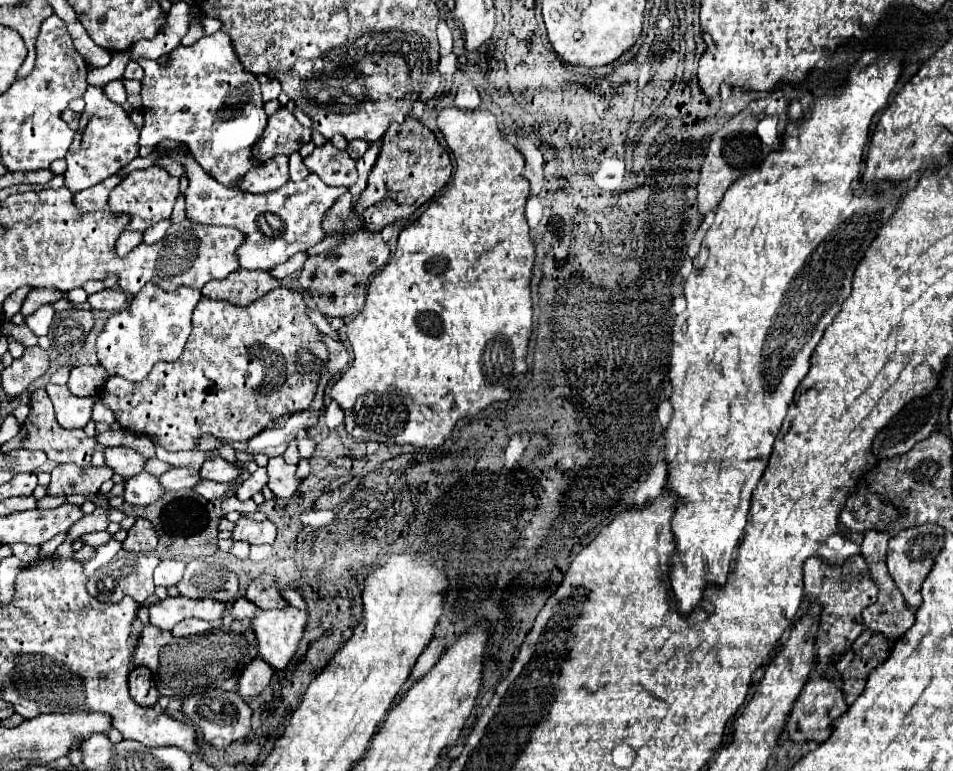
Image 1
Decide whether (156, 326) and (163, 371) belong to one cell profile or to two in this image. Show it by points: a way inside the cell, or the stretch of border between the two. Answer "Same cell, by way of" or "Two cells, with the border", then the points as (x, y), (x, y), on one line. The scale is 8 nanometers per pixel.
Two cells, with the border (125, 378), (130, 382), (141, 382), (150, 373), (154, 364), (161, 361), (173, 362), (178, 360), (184, 351), (184, 346), (191, 332), (193, 311)

